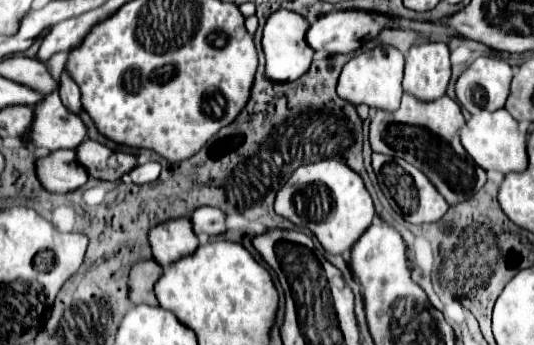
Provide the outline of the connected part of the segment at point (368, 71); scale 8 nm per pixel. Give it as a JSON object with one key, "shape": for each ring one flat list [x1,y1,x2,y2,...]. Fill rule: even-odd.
{"shape":[[375,45,369,51,357,51,355,57,345,63,339,77,337,93,341,99,353,105,365,103,369,107,393,111,397,109,403,95,401,79,403,79,403,53,393,45]]}

